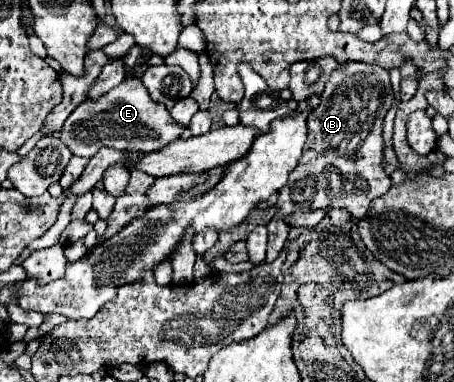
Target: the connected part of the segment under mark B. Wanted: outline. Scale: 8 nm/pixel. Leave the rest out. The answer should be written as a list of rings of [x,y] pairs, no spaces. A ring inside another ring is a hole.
[[[343,62],[343,64],[339,64],[339,68],[335,68],[335,70],[331,72],[329,82],[325,84],[325,90],[323,90],[323,94],[321,94],[319,106],[317,106],[315,110],[311,110],[311,114],[309,114],[309,124],[307,124],[307,128],[309,128],[309,138],[307,138],[307,142],[305,142],[305,154],[301,156],[297,168],[289,174],[289,184],[287,184],[285,188],[281,188],[279,194],[277,194],[277,196],[279,196],[279,198],[277,198],[277,204],[275,204],[277,214],[275,214],[275,216],[269,220],[269,224],[267,224],[267,228],[269,228],[269,246],[267,246],[267,258],[265,258],[265,262],[275,260],[277,254],[281,252],[283,242],[285,242],[287,232],[289,232],[289,224],[285,222],[285,218],[287,218],[289,214],[293,214],[293,212],[297,212],[297,210],[307,212],[307,210],[317,210],[317,208],[323,208],[323,210],[331,210],[331,208],[347,208],[347,210],[353,214],[353,218],[361,218],[361,216],[365,216],[365,212],[367,212],[367,208],[369,208],[369,202],[371,202],[373,198],[383,196],[383,194],[389,192],[391,180],[389,180],[389,176],[383,172],[383,166],[381,166],[381,156],[383,156],[383,136],[381,136],[381,132],[383,132],[383,118],[385,118],[385,114],[387,114],[391,102],[393,102],[393,88],[391,88],[391,82],[389,82],[389,74],[387,74],[387,70],[381,68],[379,64]]]

